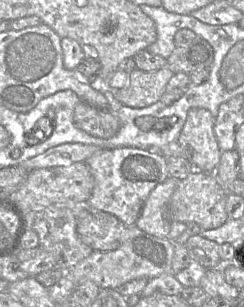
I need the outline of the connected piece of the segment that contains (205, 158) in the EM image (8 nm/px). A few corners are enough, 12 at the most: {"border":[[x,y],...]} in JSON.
{"border":[[189,110],[178,143],[197,171],[214,174],[222,151],[215,118]]}

